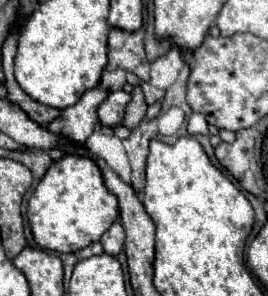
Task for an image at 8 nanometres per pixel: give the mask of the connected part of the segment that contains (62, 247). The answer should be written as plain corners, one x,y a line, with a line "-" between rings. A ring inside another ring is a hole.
65,154
53,162
27,204
27,220
35,242
57,252
79,252
97,242
117,218
117,196
105,188
97,162
79,154

